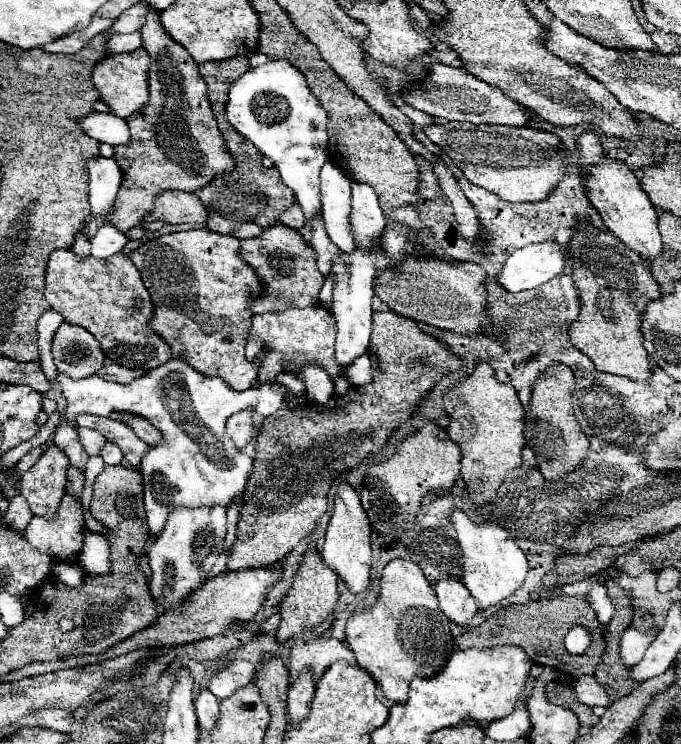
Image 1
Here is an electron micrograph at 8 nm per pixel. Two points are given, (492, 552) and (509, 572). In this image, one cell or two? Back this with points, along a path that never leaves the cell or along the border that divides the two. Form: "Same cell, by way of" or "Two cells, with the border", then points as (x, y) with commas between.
Same cell, by way of (500, 562)

